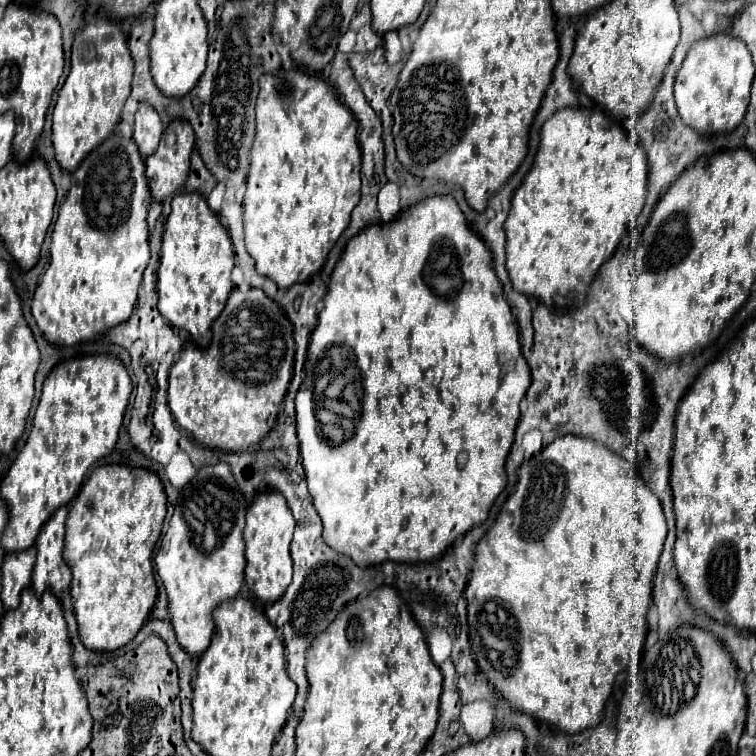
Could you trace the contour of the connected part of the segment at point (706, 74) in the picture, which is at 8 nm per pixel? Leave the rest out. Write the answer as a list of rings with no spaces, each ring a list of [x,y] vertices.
[[[719,33],[697,41],[677,73],[675,79],[675,103],[685,125],[701,131],[701,135],[731,133],[745,117],[751,83],[753,83],[753,61],[745,43],[733,35]]]

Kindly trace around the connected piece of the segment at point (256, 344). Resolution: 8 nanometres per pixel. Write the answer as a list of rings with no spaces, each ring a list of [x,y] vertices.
[[[233,289],[223,313],[213,323],[213,339],[209,347],[185,345],[179,361],[169,373],[169,409],[175,423],[187,431],[197,443],[207,449],[241,453],[251,445],[257,445],[275,425],[279,407],[285,399],[291,373],[293,373],[295,339],[293,325],[281,315],[273,299],[269,299],[261,289],[243,291]]]

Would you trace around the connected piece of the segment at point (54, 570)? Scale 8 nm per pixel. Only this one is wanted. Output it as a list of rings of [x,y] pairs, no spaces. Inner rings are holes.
[[[59,507],[49,519],[49,523],[43,525],[37,537],[37,561],[31,577],[31,587],[37,595],[43,595],[45,591],[57,595],[71,585],[71,571],[63,559],[65,521],[67,507]]]

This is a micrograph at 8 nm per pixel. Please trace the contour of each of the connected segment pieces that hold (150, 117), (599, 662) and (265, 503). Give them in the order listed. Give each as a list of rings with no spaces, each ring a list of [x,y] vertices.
[[[141,103],[137,117],[135,117],[135,131],[133,131],[133,141],[139,147],[141,157],[149,157],[155,149],[157,143],[161,141],[163,135],[163,123],[157,115],[157,111],[149,103]]]
[[[563,435],[557,437],[551,445],[547,445],[541,453],[531,457],[519,469],[519,481],[505,501],[503,509],[499,511],[493,527],[487,535],[477,543],[475,549],[475,563],[471,569],[471,579],[465,589],[467,599],[467,623],[469,623],[469,641],[473,659],[483,677],[491,683],[491,687],[509,703],[509,707],[517,713],[531,715],[539,721],[545,721],[559,731],[565,733],[579,733],[583,729],[595,727],[605,715],[605,703],[611,695],[615,677],[631,665],[633,655],[643,652],[643,643],[647,635],[647,611],[651,605],[651,585],[653,575],[657,569],[659,555],[663,551],[667,535],[667,523],[663,517],[659,497],[649,489],[649,485],[635,473],[633,465],[623,459],[621,455],[613,453],[605,445],[577,437],[577,435]]]
[[[263,491],[257,495],[253,505],[247,509],[247,525],[243,531],[245,539],[245,583],[259,605],[275,603],[291,583],[291,535],[295,529],[295,519],[287,507],[285,497],[275,491]]]

